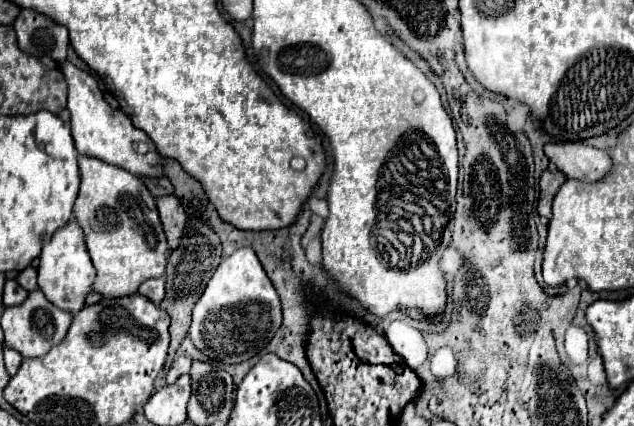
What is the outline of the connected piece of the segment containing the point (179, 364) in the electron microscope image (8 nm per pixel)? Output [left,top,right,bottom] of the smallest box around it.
[164,355,192,383]

